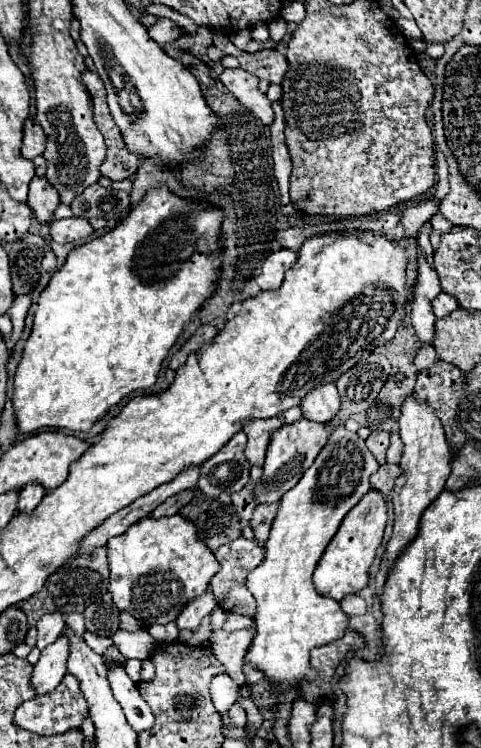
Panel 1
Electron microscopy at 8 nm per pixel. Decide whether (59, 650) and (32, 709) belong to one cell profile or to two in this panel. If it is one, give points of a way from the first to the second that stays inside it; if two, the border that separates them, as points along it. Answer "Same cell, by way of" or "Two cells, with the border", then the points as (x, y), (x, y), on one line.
Two cells, with the border (37, 695), (48, 694), (49, 692), (55, 690), (55, 688), (61, 683), (61, 680), (63, 680), (63, 678), (66, 676), (66, 673), (68, 673)

